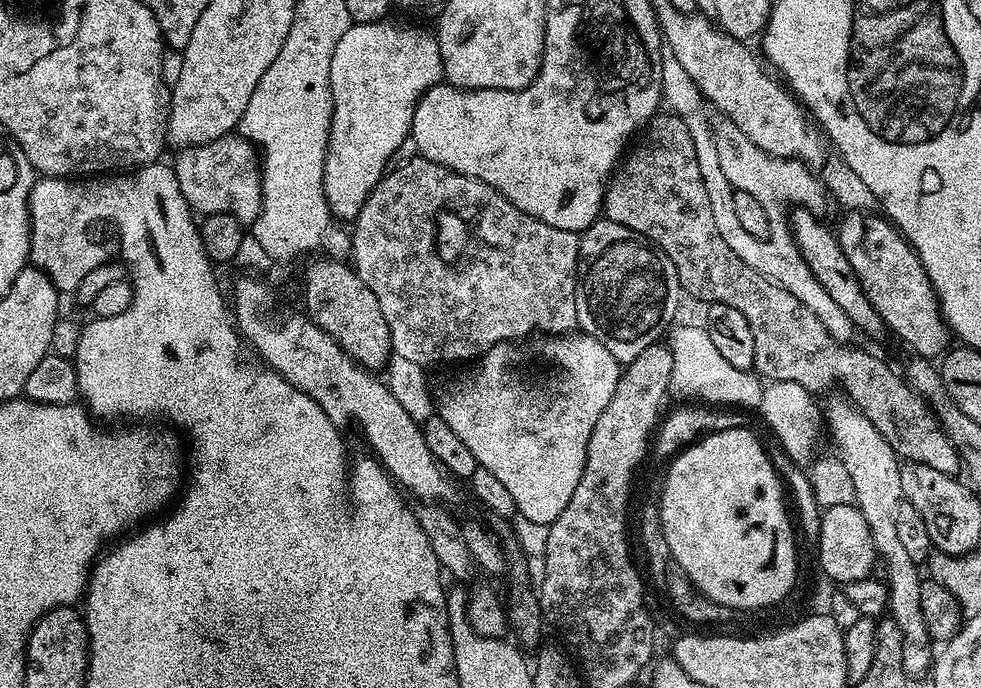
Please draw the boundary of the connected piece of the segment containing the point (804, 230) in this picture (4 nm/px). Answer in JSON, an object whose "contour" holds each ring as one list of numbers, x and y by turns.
{"contour":[[793,207,790,212,793,238,806,266,810,266,814,278,818,278,818,282,822,282,822,286,826,286,826,294,830,294,830,298,834,298,838,310,843,310,846,318,850,318,852,327,857,333,884,332,885,324,877,314,874,302,870,302,870,298,866,298,860,285,860,279,852,273,852,267,842,250,837,233,833,229,831,232,820,220,822,220,821,217,810,209]]}

